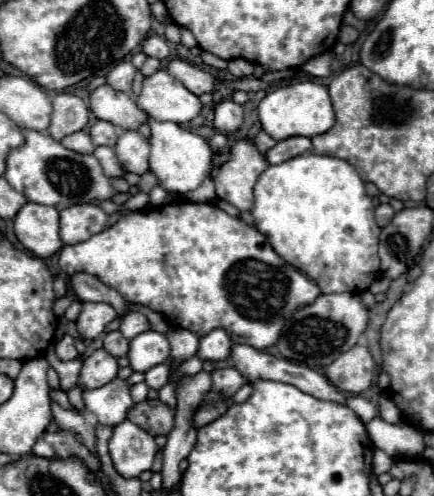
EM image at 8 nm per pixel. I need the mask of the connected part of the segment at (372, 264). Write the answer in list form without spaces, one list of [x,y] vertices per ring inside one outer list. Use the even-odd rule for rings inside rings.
[[[303,153],[299,157],[293,157],[289,161],[283,161],[279,165],[269,165],[263,175],[259,177],[257,185],[255,185],[255,205],[253,205],[253,211],[251,215],[255,217],[255,227],[267,235],[271,247],[275,249],[275,253],[279,257],[283,257],[287,263],[291,263],[293,267],[305,271],[309,277],[313,277],[321,289],[321,293],[355,293],[355,291],[365,291],[377,277],[379,277],[379,255],[377,255],[377,243],[379,243],[379,227],[375,223],[375,217],[373,217],[373,201],[371,197],[367,195],[365,191],[365,183],[359,175],[359,169],[351,163],[347,163],[345,159],[335,159],[335,157],[321,157],[321,155],[315,155],[315,153]]]

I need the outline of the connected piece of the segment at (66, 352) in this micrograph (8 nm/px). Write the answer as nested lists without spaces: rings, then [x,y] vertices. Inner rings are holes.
[[[65,335],[57,345],[55,345],[55,353],[61,361],[71,361],[71,359],[77,359],[79,357],[79,351],[75,347],[75,341],[71,335]]]

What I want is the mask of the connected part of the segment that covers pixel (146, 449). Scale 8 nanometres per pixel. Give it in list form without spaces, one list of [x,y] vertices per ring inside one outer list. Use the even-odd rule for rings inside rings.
[[[123,421],[113,429],[109,455],[115,471],[125,479],[131,479],[151,469],[157,455],[157,443],[147,431],[135,427],[135,423]]]

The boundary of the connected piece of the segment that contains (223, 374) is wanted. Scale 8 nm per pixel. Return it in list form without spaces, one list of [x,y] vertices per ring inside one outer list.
[[[235,367],[215,369],[211,375],[213,375],[213,385],[211,387],[215,391],[221,391],[221,393],[229,395],[229,397],[233,397],[239,391],[239,387],[243,387],[245,383],[249,383],[247,377],[243,377]]]

